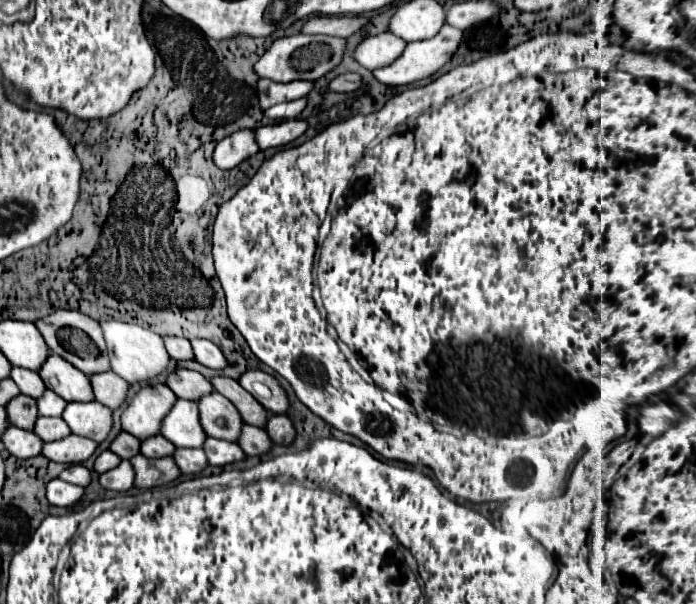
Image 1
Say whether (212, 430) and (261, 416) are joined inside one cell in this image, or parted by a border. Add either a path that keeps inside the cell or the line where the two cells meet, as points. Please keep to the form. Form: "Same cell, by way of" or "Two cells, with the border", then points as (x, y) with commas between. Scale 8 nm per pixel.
Two cells, with the border (214, 390), (222, 393), (235, 405), (240, 413), (240, 420), (243, 420), (244, 424)

